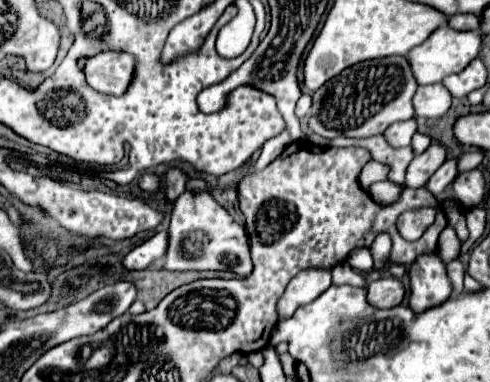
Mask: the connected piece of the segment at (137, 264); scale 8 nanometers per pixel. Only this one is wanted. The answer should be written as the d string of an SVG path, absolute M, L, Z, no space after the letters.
M160 230L158 234L154 234L150 240L146 240L144 244L135 247L131 252L124 256L124 266L128 270L142 270L148 268L152 262L162 260L166 256L168 247L168 232Z

